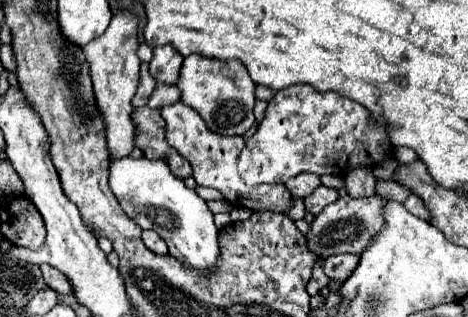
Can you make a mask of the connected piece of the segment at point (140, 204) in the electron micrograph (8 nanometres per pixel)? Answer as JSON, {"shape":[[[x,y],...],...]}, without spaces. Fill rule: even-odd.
{"shape":[[[118,158],[110,162],[110,178],[108,178],[112,194],[118,198],[122,210],[134,220],[140,228],[152,228],[164,238],[168,250],[180,262],[188,262],[198,270],[212,270],[216,266],[216,258],[220,254],[218,244],[219,230],[214,223],[214,215],[206,202],[190,190],[184,180],[176,178],[164,160],[148,160],[148,158]]]}

